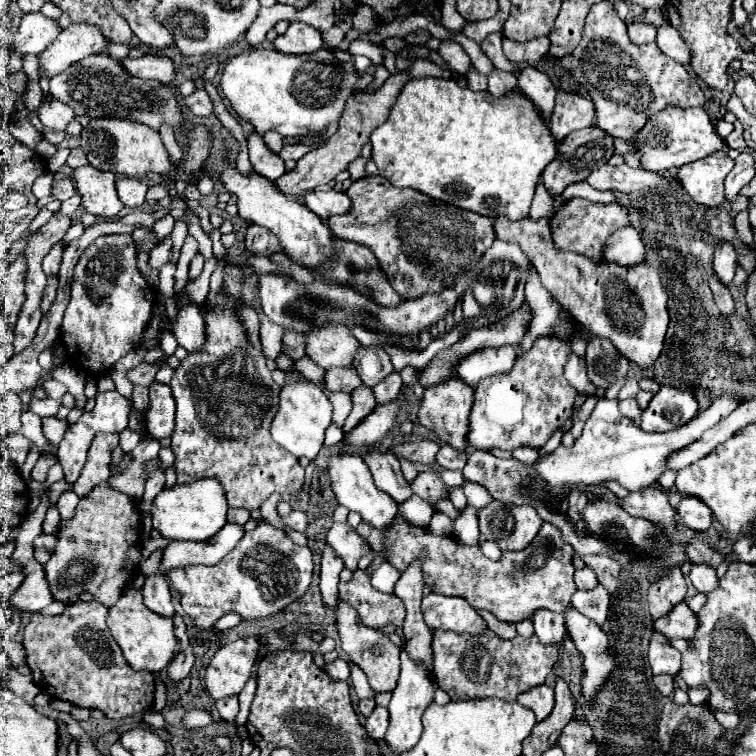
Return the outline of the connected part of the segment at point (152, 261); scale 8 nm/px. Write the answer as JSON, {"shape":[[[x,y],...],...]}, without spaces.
{"shape":[[[170,236],[164,238],[164,242],[158,244],[158,248],[154,248],[148,256],[148,266],[152,270],[160,270],[166,262],[168,262],[168,254],[170,254],[170,248],[172,248],[172,242],[170,242]]]}

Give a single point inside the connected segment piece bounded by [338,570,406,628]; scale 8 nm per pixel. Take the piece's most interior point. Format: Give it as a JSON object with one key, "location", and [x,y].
{"location":[376,609]}

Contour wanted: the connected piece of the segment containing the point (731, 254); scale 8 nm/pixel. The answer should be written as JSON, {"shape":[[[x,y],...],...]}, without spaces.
{"shape":[[[720,240],[716,244],[716,250],[714,250],[714,272],[718,276],[718,280],[728,286],[734,278],[734,272],[736,272],[736,250],[730,242],[724,242]]]}

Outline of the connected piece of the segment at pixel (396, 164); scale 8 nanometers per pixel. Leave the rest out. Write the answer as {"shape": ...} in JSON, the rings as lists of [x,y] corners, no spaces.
{"shape":[[[452,78],[408,80],[390,110],[390,118],[372,132],[372,160],[396,188],[414,188],[436,200],[496,218],[504,214],[510,220],[528,216],[528,208],[542,170],[556,158],[558,144],[550,130],[520,92],[494,98],[490,92],[472,92],[460,88]]]}

